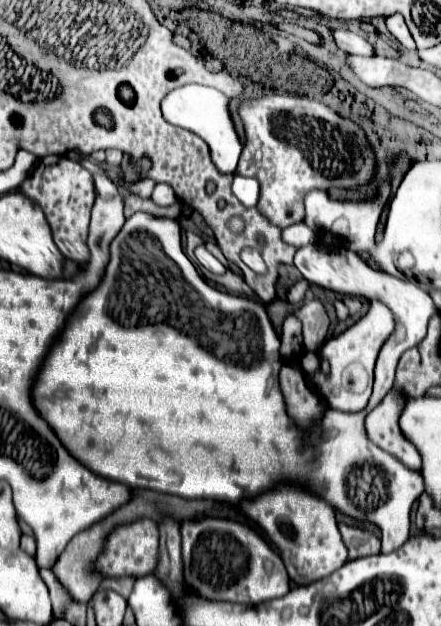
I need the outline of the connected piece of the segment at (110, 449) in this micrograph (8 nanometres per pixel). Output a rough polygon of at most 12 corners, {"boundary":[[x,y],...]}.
{"boundary":[[134,213],[32,399],[96,475],[282,481],[410,537],[422,475],[286,411],[258,299]]}

